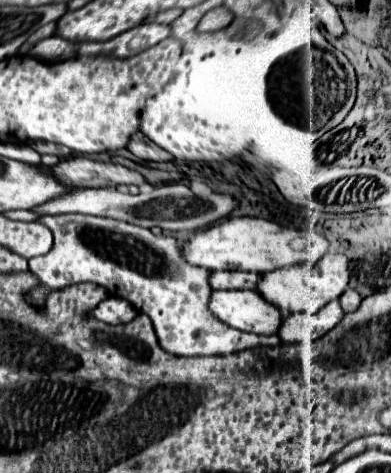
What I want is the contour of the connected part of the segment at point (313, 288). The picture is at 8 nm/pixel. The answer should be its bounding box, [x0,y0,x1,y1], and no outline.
[258,253,350,315]

